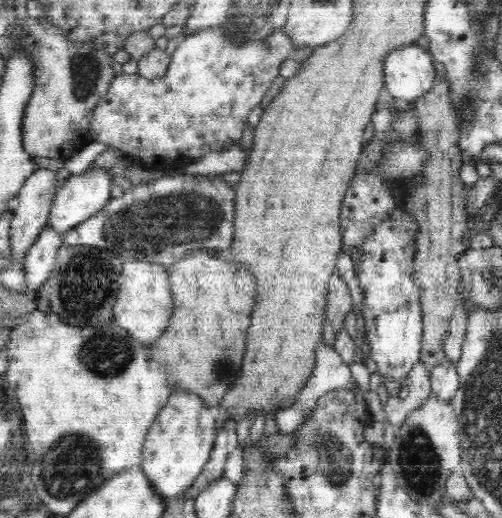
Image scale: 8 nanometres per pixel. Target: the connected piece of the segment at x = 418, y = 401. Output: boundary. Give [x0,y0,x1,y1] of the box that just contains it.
[383,360,432,427]

